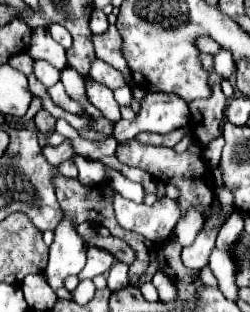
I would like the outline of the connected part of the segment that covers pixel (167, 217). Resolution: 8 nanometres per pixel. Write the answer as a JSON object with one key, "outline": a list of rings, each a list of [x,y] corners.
{"outline":[[[119,193],[113,195],[117,221],[123,229],[135,231],[149,241],[167,241],[173,227],[181,219],[181,207],[169,197],[161,197],[155,205],[137,205]]]}

